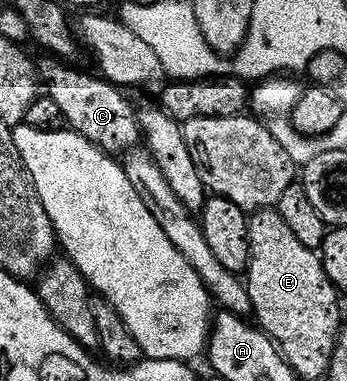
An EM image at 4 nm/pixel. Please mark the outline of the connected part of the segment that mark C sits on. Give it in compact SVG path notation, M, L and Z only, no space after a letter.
M44 56L38 62L38 78L43 93L58 104L67 129L81 134L86 140L95 142L105 152L127 152L137 145L138 127L134 106L123 98L121 87L112 85L99 73L87 74L76 66L55 56Z

